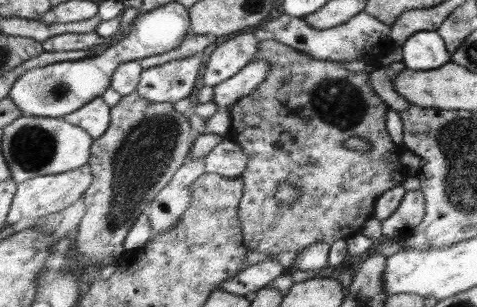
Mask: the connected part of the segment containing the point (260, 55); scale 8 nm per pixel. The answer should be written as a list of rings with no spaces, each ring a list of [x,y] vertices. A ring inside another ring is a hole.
[[[276,41],[258,43],[254,59],[264,60],[268,66],[264,81],[228,107],[231,129],[227,138],[240,146],[248,158],[240,175],[243,194],[238,204],[238,217],[242,223],[242,244],[248,251],[265,252],[286,272],[291,272],[298,254],[310,244],[325,242],[332,245],[340,238],[346,240],[360,233],[364,223],[373,216],[378,197],[404,183],[408,172],[400,162],[402,149],[391,140],[386,129],[389,106],[372,89],[370,73],[350,71],[342,61],[317,59]],[[352,136],[369,139],[372,149],[362,154],[348,150],[343,143]],[[286,184],[300,192],[292,203],[280,203],[276,199],[276,193],[282,192],[282,186]]]

